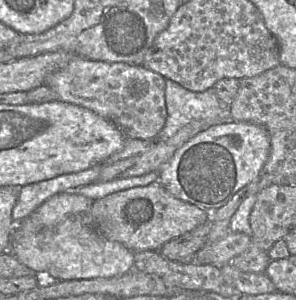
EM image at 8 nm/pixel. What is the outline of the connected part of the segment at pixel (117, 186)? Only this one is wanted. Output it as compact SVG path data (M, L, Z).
M153 171L141 176L117 178L105 182L94 182L92 184L75 189L75 192L91 200L97 200L119 191L134 187L147 186L157 180L158 172Z

